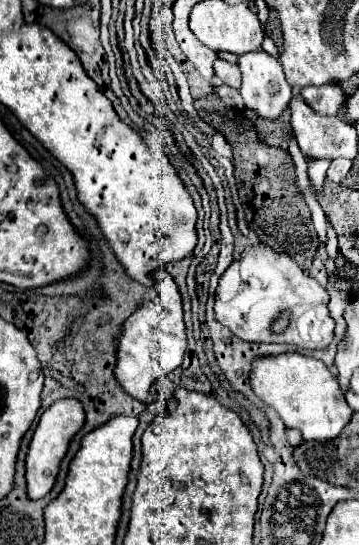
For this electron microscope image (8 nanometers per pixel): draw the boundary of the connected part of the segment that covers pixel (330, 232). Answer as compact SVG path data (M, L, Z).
M327 221L327 236L328 241L326 244L326 252L330 259L335 260L338 254L338 240L337 235L329 221Z

